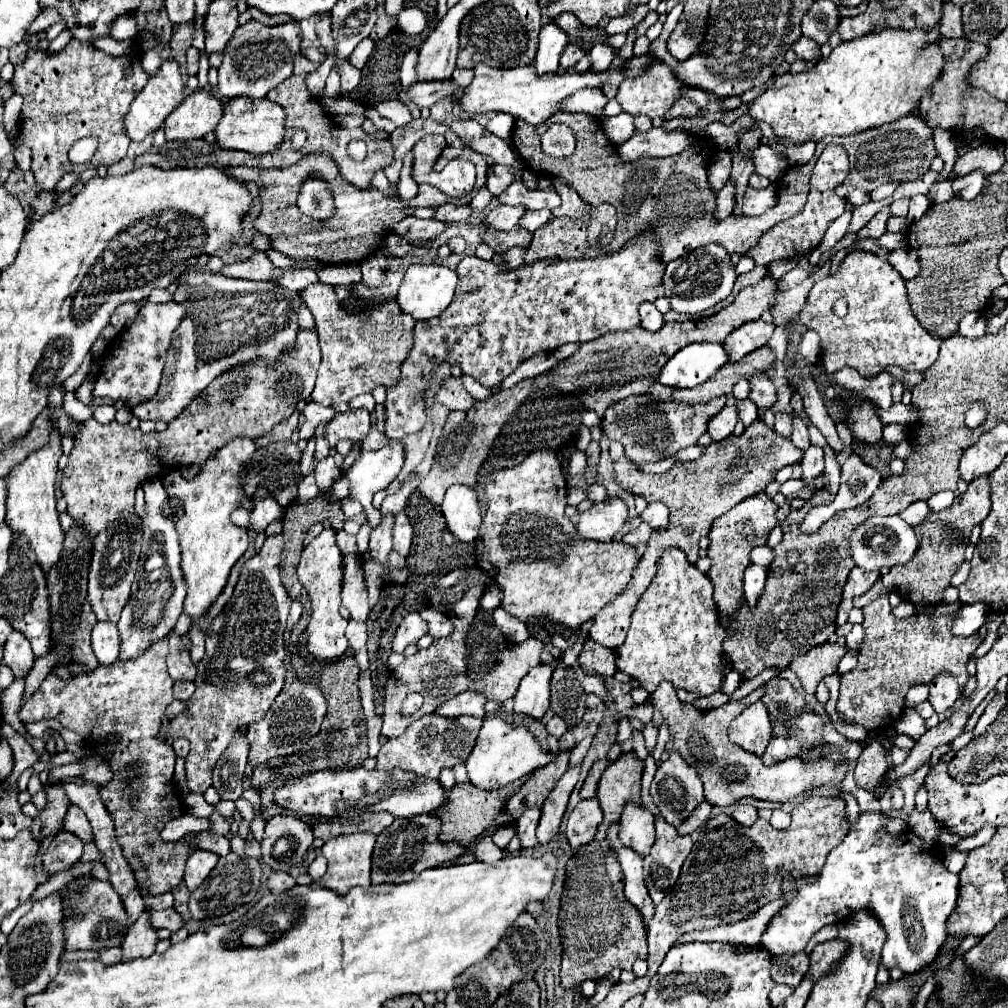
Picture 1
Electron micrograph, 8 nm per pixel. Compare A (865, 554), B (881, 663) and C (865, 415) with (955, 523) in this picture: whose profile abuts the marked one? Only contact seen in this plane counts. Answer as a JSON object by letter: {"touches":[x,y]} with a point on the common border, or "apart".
{"A":{"touches":[915,553]},"B":{"touches":[874,599]},"C":"apart"}

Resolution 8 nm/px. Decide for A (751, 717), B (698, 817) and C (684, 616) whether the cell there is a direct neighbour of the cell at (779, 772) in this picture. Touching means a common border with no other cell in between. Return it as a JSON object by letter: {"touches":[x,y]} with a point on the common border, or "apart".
{"A":{"touches":[736,743]},"B":{"touches":[709,802]},"C":{"touches":[663,681]}}

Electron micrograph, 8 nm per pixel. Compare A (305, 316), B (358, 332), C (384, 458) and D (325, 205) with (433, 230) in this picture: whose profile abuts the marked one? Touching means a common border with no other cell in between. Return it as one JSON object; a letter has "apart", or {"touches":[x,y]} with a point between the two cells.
{"A":"apart","B":"apart","C":"apart","D":"apart"}

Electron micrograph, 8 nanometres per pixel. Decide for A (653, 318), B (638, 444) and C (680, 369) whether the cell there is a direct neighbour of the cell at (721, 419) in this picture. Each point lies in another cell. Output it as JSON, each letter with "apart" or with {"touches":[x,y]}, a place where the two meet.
{"A":"apart","B":{"touches":[711,417]},"C":"apart"}

